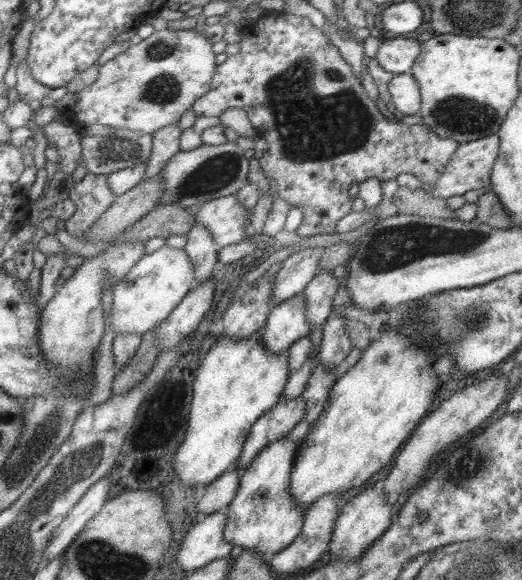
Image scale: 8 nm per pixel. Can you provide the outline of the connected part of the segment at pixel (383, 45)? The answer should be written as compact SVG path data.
M403 36L388 37L382 40L375 52L375 61L383 71L392 74L400 74L409 71L421 45L415 39Z

